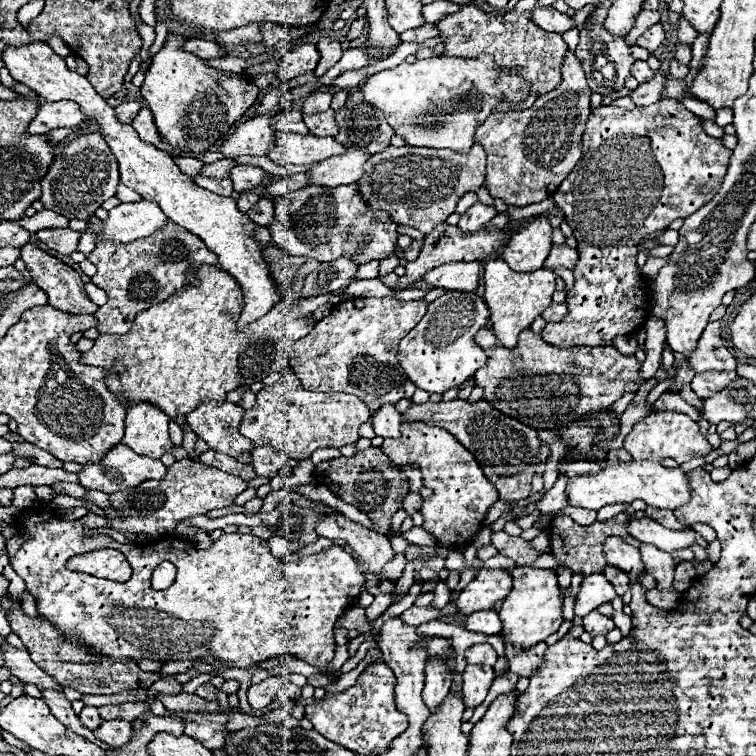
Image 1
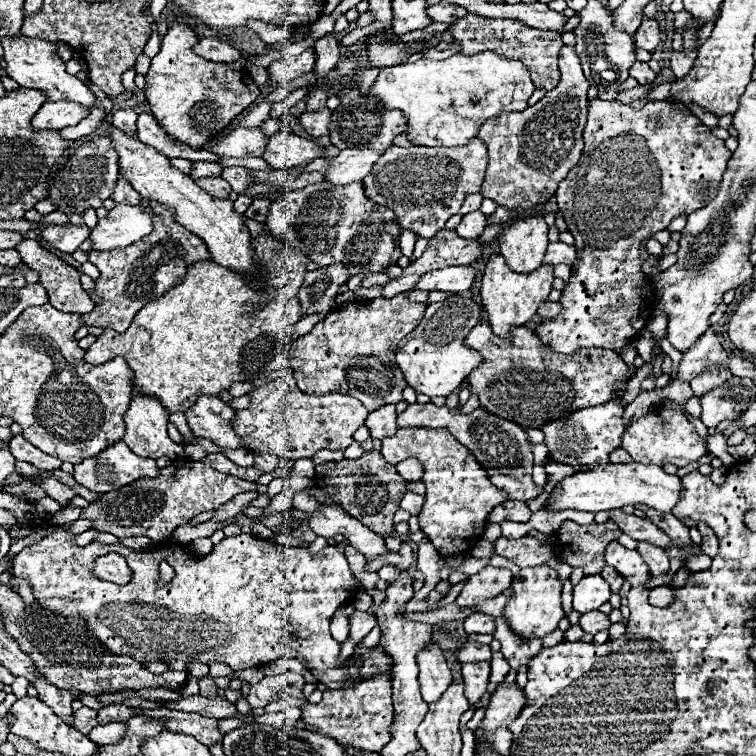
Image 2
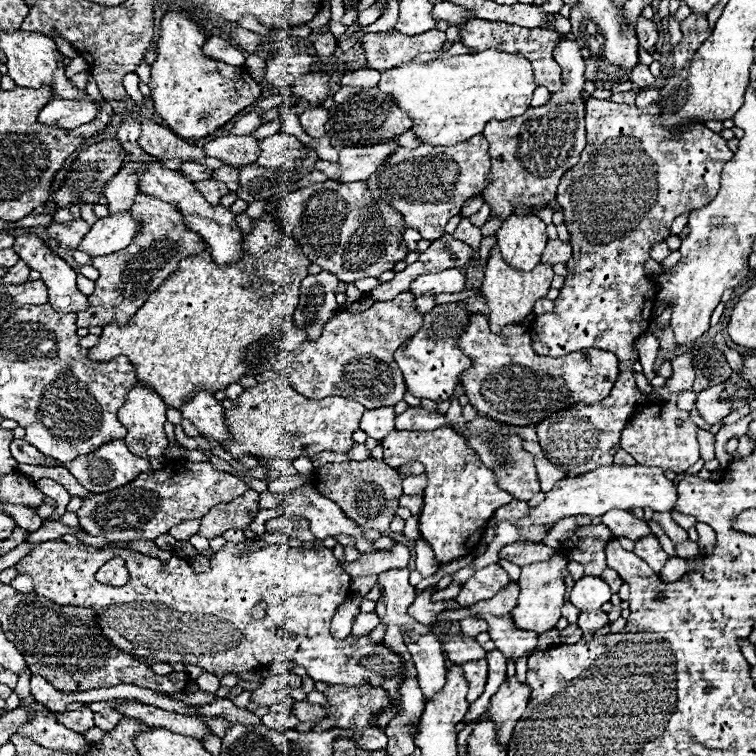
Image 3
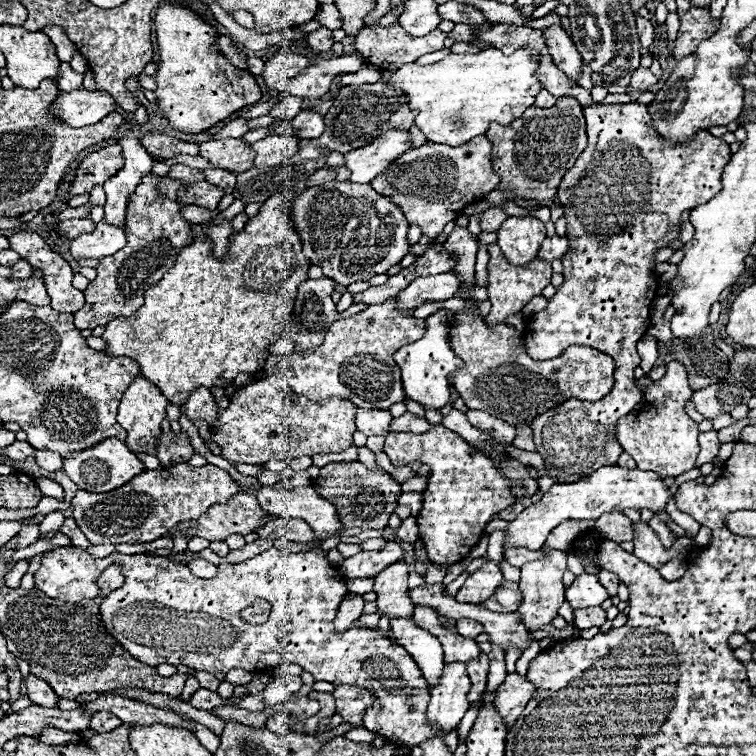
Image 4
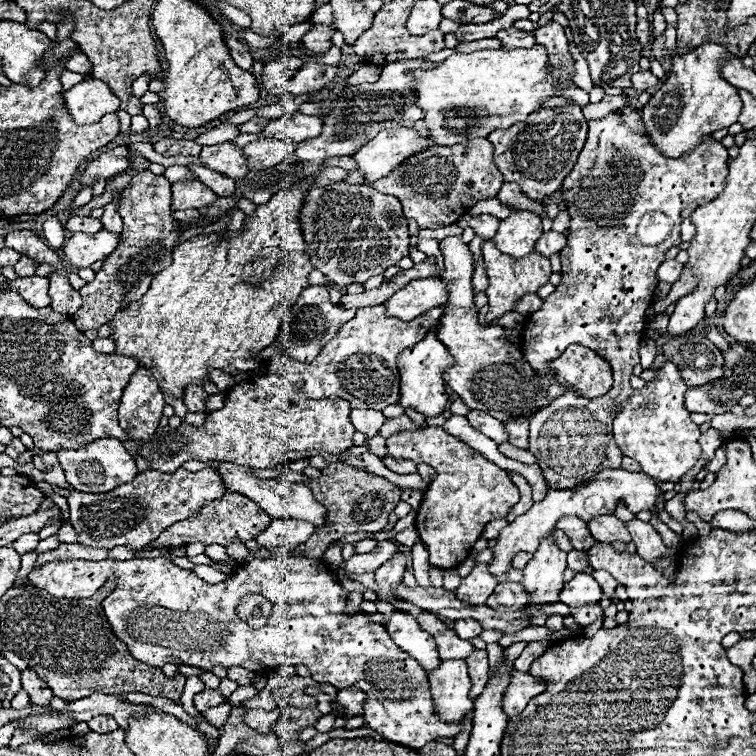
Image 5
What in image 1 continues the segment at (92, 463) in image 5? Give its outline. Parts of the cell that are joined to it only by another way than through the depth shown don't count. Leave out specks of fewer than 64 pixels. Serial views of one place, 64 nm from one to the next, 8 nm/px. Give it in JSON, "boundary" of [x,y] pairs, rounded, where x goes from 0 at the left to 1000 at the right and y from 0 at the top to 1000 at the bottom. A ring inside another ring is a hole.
{"boundary":[[[153,587],[135,603],[135,608],[130,614],[119,614],[119,611],[111,614],[108,622],[103,624],[103,632],[106,632],[106,643],[111,643],[116,648],[132,648],[132,651],[148,653],[148,651],[161,651],[164,646],[188,640],[190,635],[214,635],[217,627],[220,627],[220,616],[212,608],[185,603],[185,601],[175,598],[169,590]]]}

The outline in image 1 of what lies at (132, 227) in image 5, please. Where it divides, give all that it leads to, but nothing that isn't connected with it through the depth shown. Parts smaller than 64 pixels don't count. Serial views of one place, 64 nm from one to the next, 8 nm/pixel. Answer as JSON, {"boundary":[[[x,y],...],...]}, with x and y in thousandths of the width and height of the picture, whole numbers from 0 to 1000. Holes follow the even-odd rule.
{"boundary":[[[222,291],[206,310],[177,317],[167,325],[130,320],[130,325],[116,336],[116,344],[130,352],[130,362],[122,368],[122,373],[143,389],[143,399],[124,413],[130,423],[127,434],[135,442],[167,442],[175,434],[183,413],[198,407],[198,402],[217,399],[222,389],[243,381],[251,373],[259,373],[257,360],[267,349],[288,349],[286,336],[278,333],[262,312],[246,302],[238,302],[228,291]]]}

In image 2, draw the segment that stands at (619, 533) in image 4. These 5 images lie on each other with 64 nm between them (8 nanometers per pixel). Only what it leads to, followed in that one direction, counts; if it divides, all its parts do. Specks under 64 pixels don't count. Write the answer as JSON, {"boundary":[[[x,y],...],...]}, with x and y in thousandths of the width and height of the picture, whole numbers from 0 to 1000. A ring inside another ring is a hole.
{"boundary":[[[807,675],[807,690],[812,690],[825,706],[831,706],[839,714],[854,714],[862,720],[870,720],[876,725],[889,722],[889,714],[876,704],[868,693],[862,693],[854,685],[844,685],[839,680],[828,680],[823,675]]]}

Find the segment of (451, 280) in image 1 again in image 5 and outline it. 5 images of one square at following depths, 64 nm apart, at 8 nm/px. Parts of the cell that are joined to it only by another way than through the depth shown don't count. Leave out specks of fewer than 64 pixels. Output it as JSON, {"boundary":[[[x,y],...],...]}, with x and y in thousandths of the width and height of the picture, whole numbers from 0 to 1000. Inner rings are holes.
{"boundary":[[[558,368],[545,370],[540,378],[529,381],[521,392],[516,392],[511,405],[511,418],[521,418],[529,423],[548,423],[556,415],[579,407],[590,399],[587,373],[582,368]]]}

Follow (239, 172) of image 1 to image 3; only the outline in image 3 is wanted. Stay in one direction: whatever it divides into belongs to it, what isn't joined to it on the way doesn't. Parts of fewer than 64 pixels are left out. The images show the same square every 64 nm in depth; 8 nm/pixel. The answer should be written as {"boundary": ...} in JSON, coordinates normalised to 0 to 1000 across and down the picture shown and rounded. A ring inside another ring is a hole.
{"boundary":[[[294,220],[294,222],[283,225],[283,230],[280,230],[280,238],[291,238],[291,241],[296,241],[296,243],[302,246],[302,251],[312,254],[312,251],[315,251],[315,228],[317,228],[315,222]]]}

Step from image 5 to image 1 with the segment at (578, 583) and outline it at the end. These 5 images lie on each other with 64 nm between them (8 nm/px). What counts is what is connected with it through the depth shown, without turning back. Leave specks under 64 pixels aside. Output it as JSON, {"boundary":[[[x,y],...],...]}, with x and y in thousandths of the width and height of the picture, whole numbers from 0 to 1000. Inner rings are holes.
{"boundary":[[[780,759],[770,767],[767,780],[762,786],[762,815],[775,815],[778,810],[788,807],[791,802],[810,796],[815,791],[815,783],[804,767],[799,767],[799,759]]]}

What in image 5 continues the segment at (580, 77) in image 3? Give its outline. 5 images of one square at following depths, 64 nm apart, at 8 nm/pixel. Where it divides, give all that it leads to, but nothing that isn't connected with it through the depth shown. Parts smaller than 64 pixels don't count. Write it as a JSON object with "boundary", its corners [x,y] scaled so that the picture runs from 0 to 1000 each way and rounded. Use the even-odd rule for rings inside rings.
{"boundary":[[[728,29],[722,34],[709,37],[706,40],[706,53],[709,53],[709,58],[725,61],[725,66],[730,69],[730,79],[735,79],[738,85],[757,82],[757,74],[751,69],[751,53],[749,53],[746,37],[741,32]],[[746,140],[706,148],[696,161],[651,175],[646,185],[653,190],[653,214],[667,230],[667,241],[683,241],[698,262],[717,265],[743,246],[775,188],[775,175],[778,164],[767,140]],[[616,282],[603,296],[611,303],[624,302],[632,312],[648,317],[648,315],[653,315],[653,310],[659,304],[659,294],[661,291],[653,288],[653,286],[648,286],[648,283],[620,288],[620,283]]]}

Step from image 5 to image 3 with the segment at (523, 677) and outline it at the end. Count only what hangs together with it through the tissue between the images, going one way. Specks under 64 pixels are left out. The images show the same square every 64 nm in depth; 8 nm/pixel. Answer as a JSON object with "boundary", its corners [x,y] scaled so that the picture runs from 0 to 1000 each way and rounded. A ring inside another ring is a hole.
{"boundary":[[[672,894],[664,902],[664,907],[659,910],[659,915],[651,921],[646,944],[661,960],[659,979],[664,987],[672,984],[677,966],[680,966],[680,958],[693,944],[698,926],[701,926],[701,910],[698,910],[698,905],[688,902],[683,894]]]}

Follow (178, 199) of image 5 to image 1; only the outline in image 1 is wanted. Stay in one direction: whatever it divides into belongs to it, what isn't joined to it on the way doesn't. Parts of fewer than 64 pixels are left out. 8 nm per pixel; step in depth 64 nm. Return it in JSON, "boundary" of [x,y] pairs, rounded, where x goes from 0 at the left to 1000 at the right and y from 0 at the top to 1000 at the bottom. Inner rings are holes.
{"boundary":[[[257,233],[257,241],[265,243],[267,249],[288,257],[288,259],[304,259],[307,257],[307,241],[302,235],[267,235]]]}

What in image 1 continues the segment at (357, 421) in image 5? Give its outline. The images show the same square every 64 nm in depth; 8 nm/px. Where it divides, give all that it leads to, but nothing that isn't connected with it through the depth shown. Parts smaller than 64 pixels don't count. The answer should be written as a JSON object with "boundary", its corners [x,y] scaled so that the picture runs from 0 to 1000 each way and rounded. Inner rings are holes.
{"boundary":[[[508,534],[508,540],[492,545],[492,563],[497,577],[505,579],[524,579],[529,577],[529,545],[524,545],[524,540],[519,534]]]}

